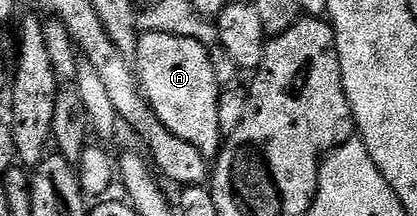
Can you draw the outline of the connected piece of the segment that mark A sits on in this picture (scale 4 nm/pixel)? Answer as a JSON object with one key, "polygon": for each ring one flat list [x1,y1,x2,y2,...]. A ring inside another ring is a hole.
{"polygon":[[140,33,133,66,137,71,143,94,147,97,153,112,157,112,161,124,165,124,165,128,169,128,169,132,173,132,173,136,177,136,185,144,193,144,193,148,197,148,197,152,204,154,208,160,214,159,220,153,225,136,217,120,221,87,217,84,217,76,213,76,210,49,202,46,197,40,189,40,185,36]]}

